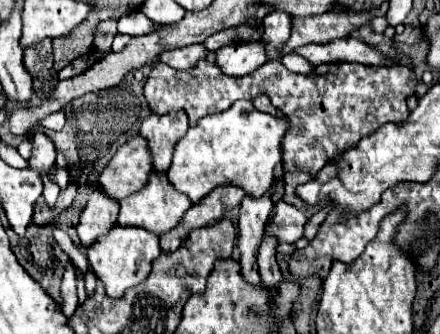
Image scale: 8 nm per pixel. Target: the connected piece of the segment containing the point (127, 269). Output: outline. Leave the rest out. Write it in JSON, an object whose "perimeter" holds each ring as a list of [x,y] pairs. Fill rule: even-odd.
{"perimeter":[[[115,227],[115,231],[105,235],[101,243],[93,243],[93,247],[87,249],[91,271],[99,281],[103,281],[105,295],[113,299],[121,299],[129,287],[145,281],[157,255],[161,255],[157,235],[149,235],[149,231],[139,231],[139,227]]]}

